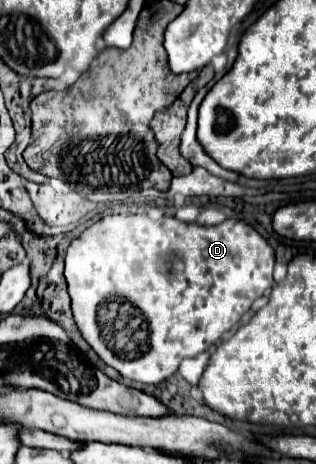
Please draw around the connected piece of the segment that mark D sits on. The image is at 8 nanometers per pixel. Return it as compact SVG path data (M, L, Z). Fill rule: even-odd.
M137 213L137 215L105 215L103 219L99 219L97 223L93 223L89 229L85 229L77 239L71 241L69 249L67 249L67 257L65 257L65 279L67 279L67 289L69 289L69 297L71 297L71 309L73 309L73 319L75 325L81 333L81 337L91 345L91 349L113 369L117 369L123 377L133 379L133 381L141 381L141 383L151 383L157 385L165 379L169 379L179 363L185 357L197 357L199 353L207 351L225 331L229 331L233 325L237 325L237 321L249 311L251 303L257 301L265 289L269 289L273 285L273 265L275 265L275 251L271 249L271 245L245 221L241 219L225 219L219 225L197 225L197 223L183 223L175 217L161 217L161 219L149 219L145 213ZM175 249L181 253L181 261L177 265L175 275L163 275L157 271L155 267L155 251L169 251Z

